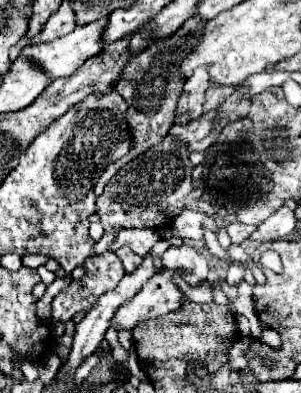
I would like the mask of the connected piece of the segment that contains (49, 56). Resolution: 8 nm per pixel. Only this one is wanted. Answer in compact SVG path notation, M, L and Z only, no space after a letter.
M106 18L78 26L70 34L48 44L26 46L22 54L30 56L32 64L42 70L50 78L50 82L58 78L68 78L84 64L86 58L96 56L102 50L100 38L104 24Z

